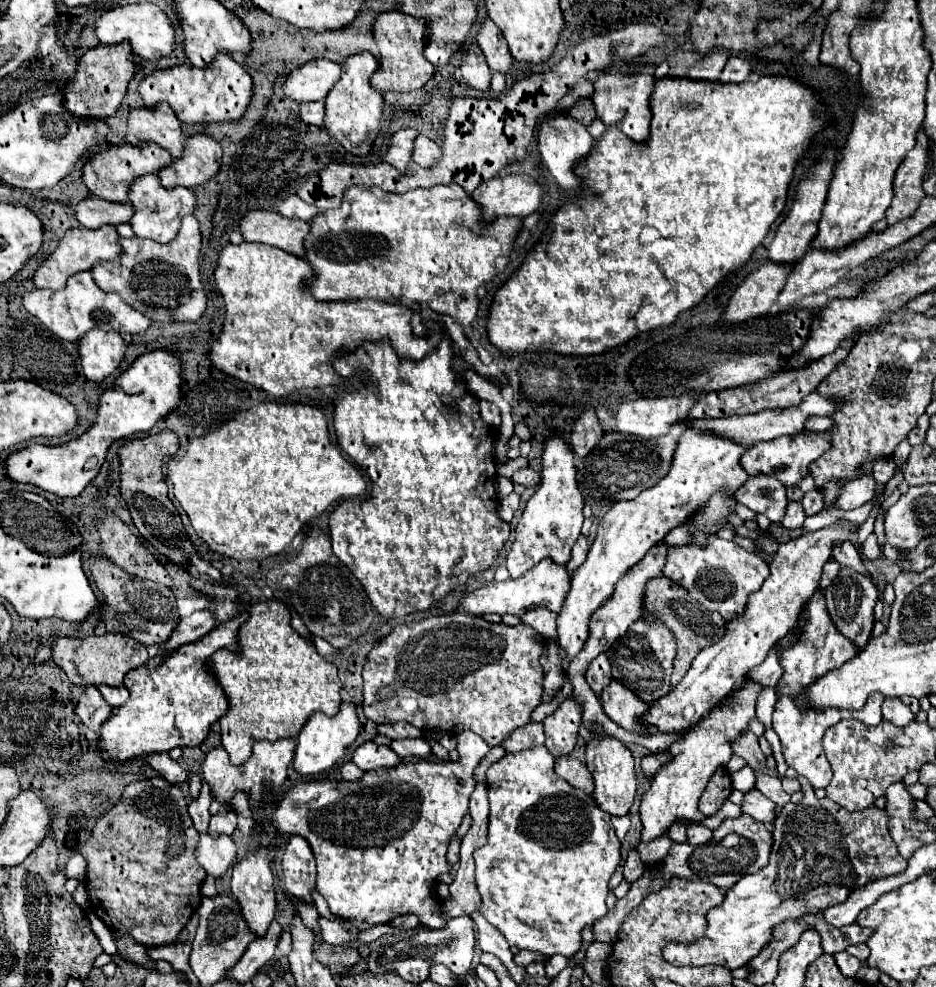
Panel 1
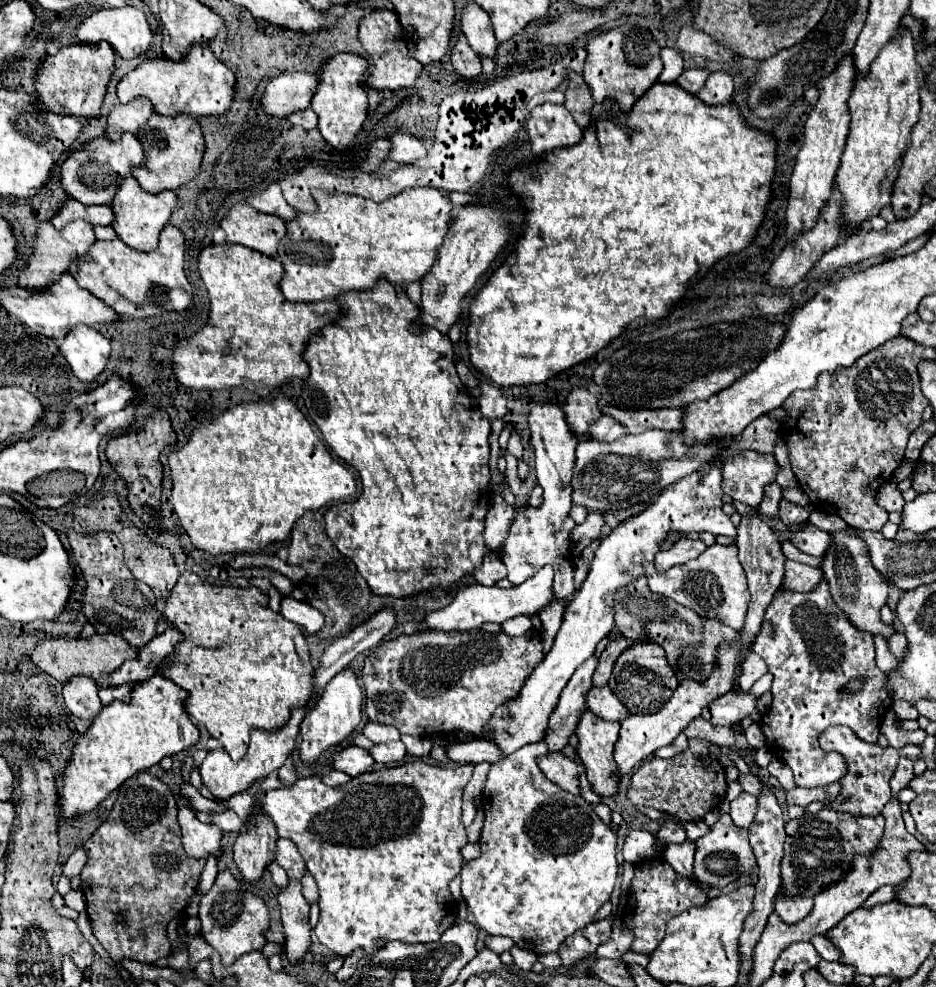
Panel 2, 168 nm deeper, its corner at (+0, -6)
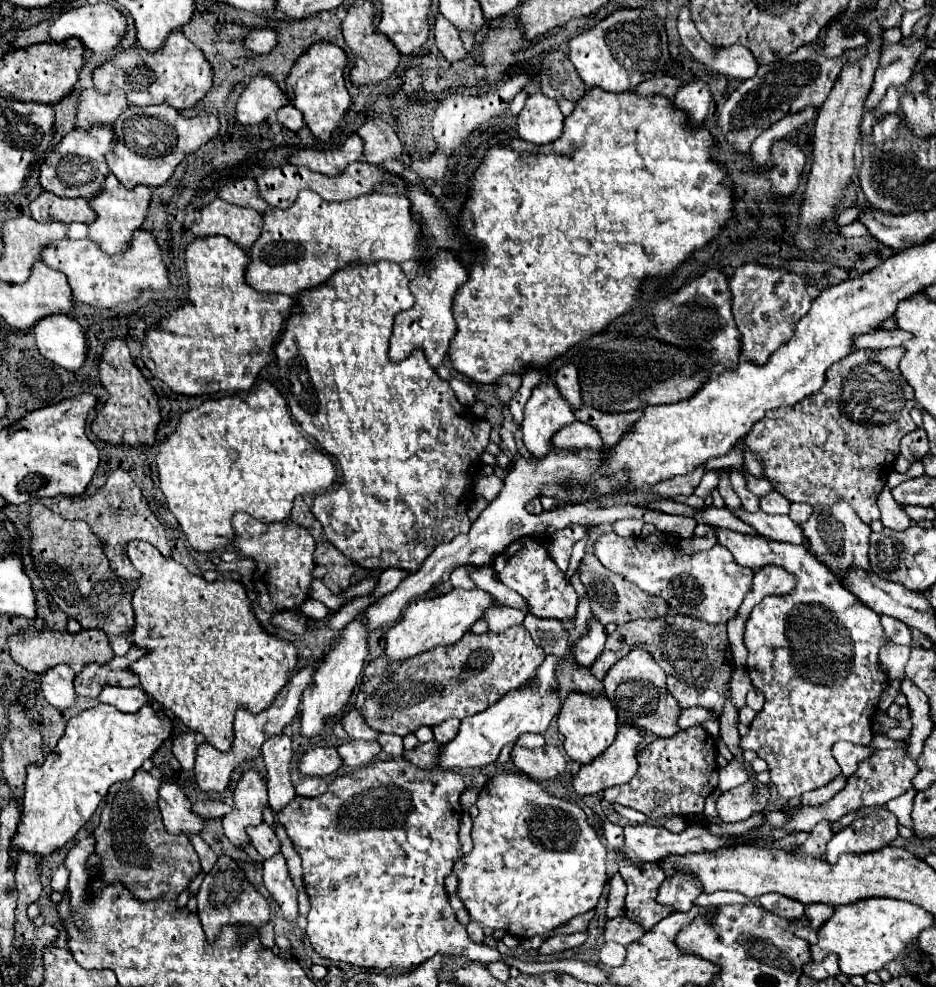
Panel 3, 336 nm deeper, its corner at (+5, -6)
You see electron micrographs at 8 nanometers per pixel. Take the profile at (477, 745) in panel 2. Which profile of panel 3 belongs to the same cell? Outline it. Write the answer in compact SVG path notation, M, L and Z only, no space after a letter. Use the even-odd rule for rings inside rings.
M433 740L433 742L425 742L425 744L417 744L413 750L405 750L403 752L403 758L407 762L411 762L413 766L417 768L423 768L423 770L431 770L431 768L437 768L437 760L439 760L439 744Z

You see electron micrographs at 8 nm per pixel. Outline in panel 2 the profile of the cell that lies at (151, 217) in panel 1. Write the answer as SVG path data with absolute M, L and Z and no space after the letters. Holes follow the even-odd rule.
M126 176L126 180L122 180L114 200L112 200L112 210L114 210L114 222L112 228L118 232L120 240L136 250L142 252L152 252L158 246L158 234L162 232L162 228L168 224L172 210L176 208L178 196L176 192L160 192L160 194L148 194L142 188L138 188L138 182L134 180L134 176Z

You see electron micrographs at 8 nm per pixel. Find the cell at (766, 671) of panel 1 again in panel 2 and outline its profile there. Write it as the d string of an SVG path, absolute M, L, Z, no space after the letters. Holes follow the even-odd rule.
M764 674L762 678L754 682L754 686L748 692L744 690L728 692L720 696L718 700L710 702L702 710L702 718L710 720L716 726L732 726L732 724L738 724L746 716L750 716L754 722L760 722L762 714L758 712L756 702L764 692L770 690L770 684L772 684L772 676Z

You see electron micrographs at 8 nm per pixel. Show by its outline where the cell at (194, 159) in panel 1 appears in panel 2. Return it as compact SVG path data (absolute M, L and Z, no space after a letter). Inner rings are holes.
M156 114L148 120L146 128L140 130L138 140L146 150L146 164L142 168L134 168L132 176L146 192L158 194L162 190L178 190L198 176L204 158L204 136L192 116L180 114L176 118L168 118Z

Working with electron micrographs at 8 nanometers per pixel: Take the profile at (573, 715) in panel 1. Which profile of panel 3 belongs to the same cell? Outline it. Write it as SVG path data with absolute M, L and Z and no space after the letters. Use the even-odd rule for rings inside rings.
M593 618L593 624L589 624L589 626L591 628L589 628L587 636L581 636L581 640L577 640L577 644L573 646L575 660L585 668L589 668L597 660L597 656L603 652L603 644L607 640L605 626L597 618Z

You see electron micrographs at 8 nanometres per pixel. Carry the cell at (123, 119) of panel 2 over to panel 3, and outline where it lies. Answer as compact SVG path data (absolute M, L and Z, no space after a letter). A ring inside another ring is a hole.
M81 88L75 106L77 128L89 128L91 124L113 124L125 108L125 92L117 88L107 94L99 94L95 88Z

